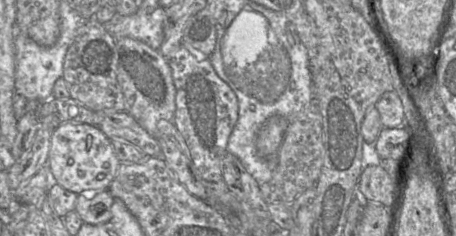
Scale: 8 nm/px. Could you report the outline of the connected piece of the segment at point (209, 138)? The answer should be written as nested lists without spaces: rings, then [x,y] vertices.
[[[183,45],[170,57],[165,57],[171,69],[176,89],[175,113],[172,122],[183,136],[197,175],[206,182],[222,181],[222,159],[227,153],[229,137],[238,119],[238,101],[231,88],[221,80],[211,66],[208,58],[197,58]]]

